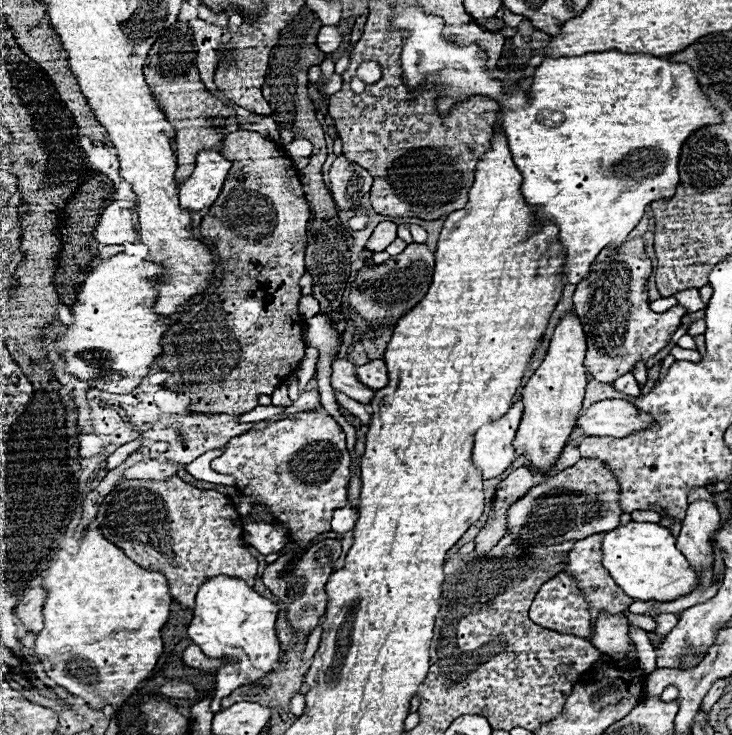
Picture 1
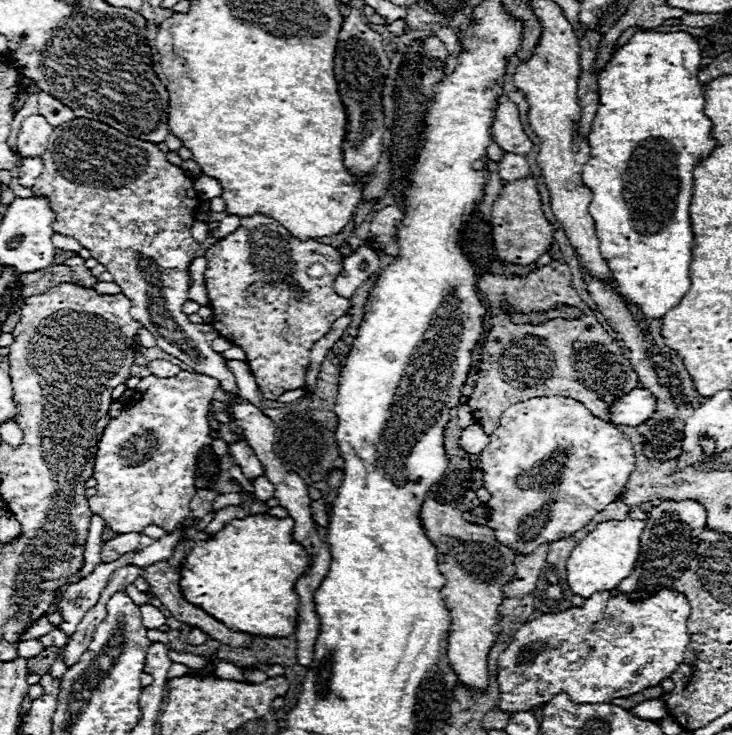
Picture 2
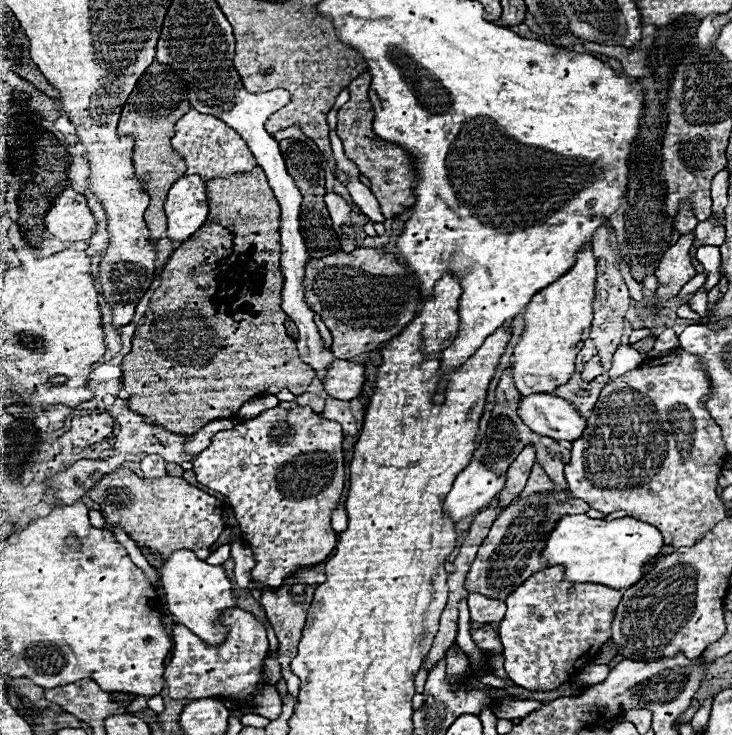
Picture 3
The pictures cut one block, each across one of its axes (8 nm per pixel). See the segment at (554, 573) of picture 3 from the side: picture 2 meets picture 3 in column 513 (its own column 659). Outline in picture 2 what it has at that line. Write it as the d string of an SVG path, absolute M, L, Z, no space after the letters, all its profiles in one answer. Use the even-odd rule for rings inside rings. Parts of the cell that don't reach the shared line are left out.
M660 590L642 602L632 602L626 596L610 598L610 592L594 594L584 600L582 608L568 608L560 614L542 614L536 620L522 624L510 646L498 656L498 710L516 714L546 704L556 694L566 694L576 704L600 704L614 698L636 694L642 688L654 686L678 668L688 646L686 620L690 606L682 594Z

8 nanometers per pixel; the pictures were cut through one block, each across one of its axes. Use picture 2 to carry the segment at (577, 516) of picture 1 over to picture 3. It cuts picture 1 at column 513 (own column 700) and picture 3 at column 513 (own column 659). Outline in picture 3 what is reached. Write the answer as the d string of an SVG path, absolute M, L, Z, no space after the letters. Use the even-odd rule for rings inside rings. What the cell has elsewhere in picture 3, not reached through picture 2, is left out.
M568 490L562 492L548 492L548 494L534 494L532 498L520 500L504 508L504 512L496 518L490 528L490 534L484 538L476 560L466 574L466 590L472 594L482 594L486 598L506 600L514 588L518 588L526 578L536 574L538 570L546 568L540 562L540 546L544 546L544 538L552 532L552 526L564 514L584 514L590 506L572 498Z

